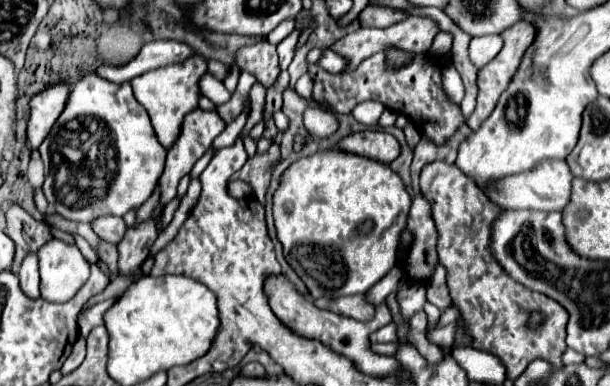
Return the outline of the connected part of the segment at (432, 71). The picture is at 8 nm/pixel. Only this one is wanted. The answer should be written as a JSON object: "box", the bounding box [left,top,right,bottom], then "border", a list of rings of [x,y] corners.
{"box":[308,53,464,143],"border":[[[374,53],[372,57],[364,59],[362,65],[352,73],[330,75],[316,65],[310,65],[308,73],[314,77],[314,101],[324,105],[328,103],[338,113],[348,115],[356,105],[364,101],[380,101],[384,107],[408,115],[416,125],[420,121],[422,131],[434,143],[444,143],[464,123],[460,107],[452,107],[452,103],[444,99],[442,67],[434,63],[430,55],[418,55],[408,67],[398,71],[386,69],[384,53]]]}

